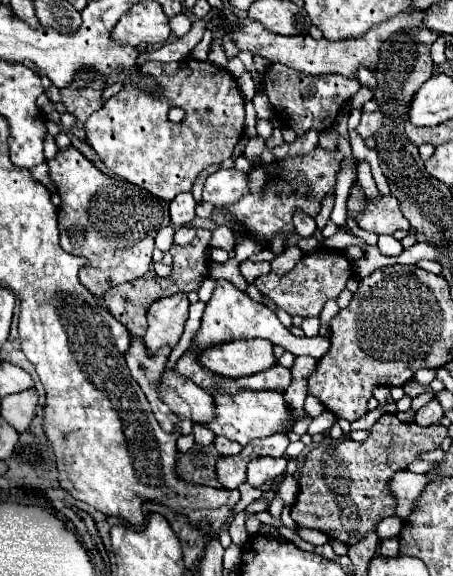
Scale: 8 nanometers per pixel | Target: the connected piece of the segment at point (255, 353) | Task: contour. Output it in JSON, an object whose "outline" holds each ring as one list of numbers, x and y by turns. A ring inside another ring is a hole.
{"outline":[[236,340,220,348,208,348,200,360,212,372,240,378,276,366,272,350,274,344,270,340]]}

